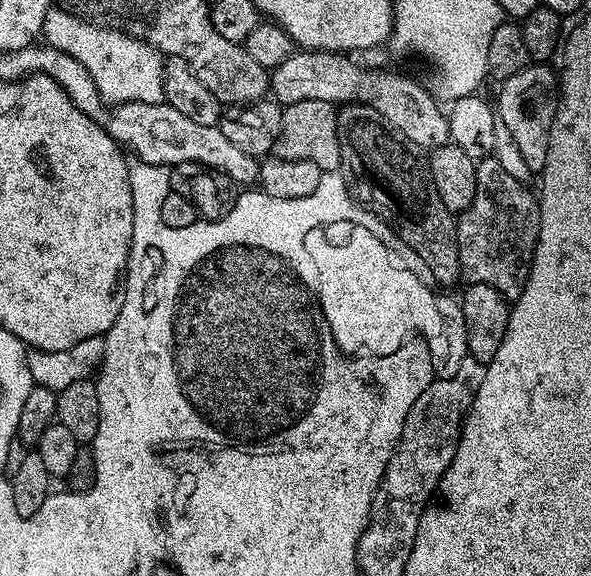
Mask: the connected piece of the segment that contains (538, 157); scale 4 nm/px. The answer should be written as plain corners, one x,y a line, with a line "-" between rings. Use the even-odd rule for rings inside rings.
531,62
512,77
501,80
496,102
496,118
508,125
516,146
531,173
540,173
548,161
548,137
560,98
560,79
555,68
545,63

